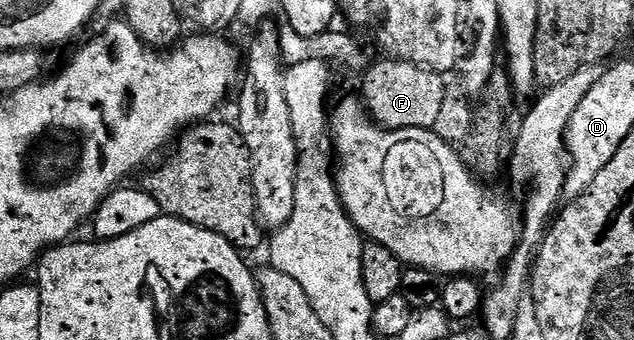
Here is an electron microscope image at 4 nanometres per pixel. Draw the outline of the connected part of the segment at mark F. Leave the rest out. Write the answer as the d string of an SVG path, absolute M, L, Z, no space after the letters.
M381 58L381 61L378 59L373 62L360 80L360 99L366 113L374 124L391 132L417 130L413 128L432 130L439 110L443 110L443 98L447 95L447 88L441 85L442 77L438 73L392 58Z

